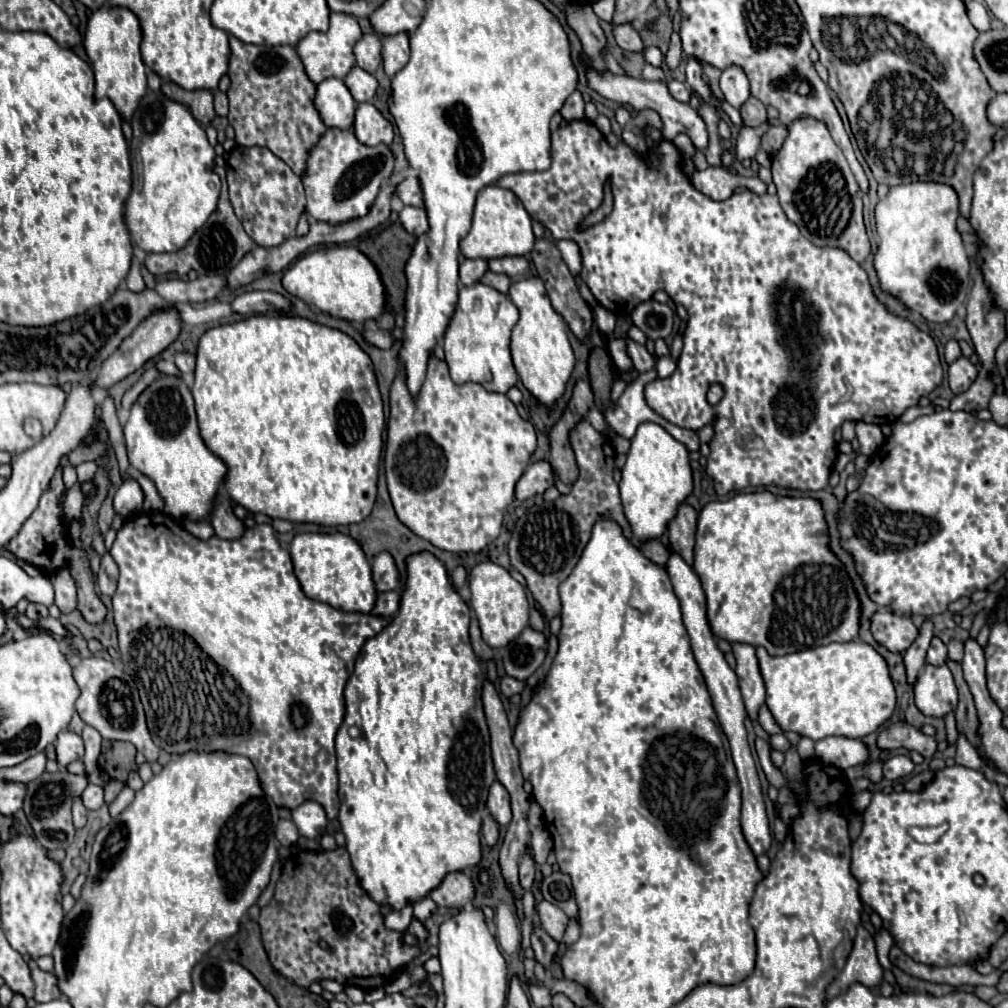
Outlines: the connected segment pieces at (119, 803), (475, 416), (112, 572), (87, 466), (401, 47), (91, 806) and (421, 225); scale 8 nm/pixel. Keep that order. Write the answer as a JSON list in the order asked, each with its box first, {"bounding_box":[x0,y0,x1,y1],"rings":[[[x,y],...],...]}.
[{"bounding_box":[109,786,135,818],"rings":[[[125,786],[115,800],[109,805],[109,812],[112,818],[117,817],[130,802],[135,798],[135,791]]]},{"bounding_box":[383,357,537,553],"rings":[[[431,357],[429,361],[427,379],[419,397],[409,395],[403,373],[393,381],[391,417],[383,457],[389,495],[399,521],[439,549],[479,553],[499,537],[503,513],[515,497],[517,477],[525,471],[535,447],[537,437],[533,425],[519,417],[517,407],[507,399],[507,395],[491,393],[477,383],[455,385],[445,361],[439,361],[437,357]]]},{"bounding_box":[97,553,119,595],"rings":[[[105,553],[103,561],[101,561],[99,575],[97,575],[97,589],[103,595],[113,595],[115,589],[117,589],[117,577],[119,577],[117,563],[113,561],[113,557],[109,553]]]},{"bounding_box":[77,463,97,481],"rings":[[[81,463],[77,465],[77,475],[79,475],[79,481],[91,481],[95,477],[95,471],[97,471],[97,465],[95,463]]]},{"bounding_box":[383,33,409,77],"rings":[[[405,33],[389,35],[383,39],[383,69],[389,77],[397,73],[397,69],[405,67],[405,61],[409,61],[409,39]]]},{"bounding_box":[81,783,103,811],"rings":[[[89,783],[87,789],[81,793],[81,801],[87,811],[95,811],[103,805],[103,787]]]},{"bounding_box":[399,207,429,235],"rings":[[[403,207],[399,213],[399,221],[411,235],[421,235],[425,233],[425,229],[429,229],[425,211],[419,207]]]}]

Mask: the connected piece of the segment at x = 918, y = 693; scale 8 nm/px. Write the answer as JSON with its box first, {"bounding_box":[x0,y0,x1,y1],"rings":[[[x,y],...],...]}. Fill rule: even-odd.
{"bounding_box":[915,663,957,719],"rings":[[[925,663],[915,681],[915,705],[927,717],[945,719],[947,713],[957,709],[957,687],[947,665]]]}

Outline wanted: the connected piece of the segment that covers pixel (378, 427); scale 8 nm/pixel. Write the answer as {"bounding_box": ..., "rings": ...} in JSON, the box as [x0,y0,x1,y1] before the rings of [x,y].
{"bounding_box":[191,315,385,527],"rings":[[[255,315],[245,321],[211,327],[199,339],[195,383],[191,393],[195,399],[197,423],[201,421],[199,425],[201,439],[205,441],[209,451],[215,453],[227,465],[223,487],[235,503],[243,505],[251,513],[263,513],[271,519],[285,519],[295,523],[317,523],[325,527],[359,523],[371,513],[377,497],[377,473],[379,473],[379,459],[383,451],[385,415],[383,415],[383,401],[377,389],[371,359],[365,351],[359,349],[359,345],[349,335],[325,325],[317,325],[309,319],[289,317],[289,315],[277,315],[277,317]]]}

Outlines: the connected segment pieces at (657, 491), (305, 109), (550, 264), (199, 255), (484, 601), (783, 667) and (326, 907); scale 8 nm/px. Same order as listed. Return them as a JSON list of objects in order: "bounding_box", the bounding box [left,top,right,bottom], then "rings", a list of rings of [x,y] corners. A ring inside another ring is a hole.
[{"bounding_box":[619,423,693,541],"rings":[[[641,423],[631,439],[627,463],[623,467],[623,479],[619,483],[623,509],[633,525],[633,533],[639,541],[655,539],[665,533],[669,517],[677,513],[677,505],[693,491],[692,468],[689,451],[673,435],[669,435],[657,423]]]},{"bounding_box":[229,37,325,175],"rings":[[[229,37],[229,123],[235,129],[235,141],[245,147],[267,147],[277,157],[281,157],[295,175],[303,175],[307,167],[309,151],[325,133],[317,109],[313,109],[315,85],[305,77],[301,59],[291,45],[267,47],[267,45],[247,45],[237,37]]]},{"bounding_box":[531,237,593,337],"rings":[[[541,237],[541,239],[535,239],[535,247],[531,251],[531,259],[537,267],[537,273],[539,277],[543,279],[545,283],[545,289],[547,289],[547,295],[553,303],[553,307],[563,315],[565,323],[569,325],[569,329],[577,335],[577,337],[587,337],[589,331],[591,331],[591,321],[593,321],[593,315],[591,315],[591,309],[587,307],[587,303],[583,301],[583,297],[579,295],[577,291],[577,285],[575,285],[575,279],[573,275],[569,273],[569,267],[565,265],[563,257],[561,257],[561,251],[557,249],[555,241],[547,239],[547,237]]]},{"bounding_box":[145,167,253,277],"rings":[[[215,167],[215,173],[223,181],[223,189],[221,189],[221,195],[219,195],[217,209],[211,213],[211,217],[205,221],[205,225],[189,239],[187,247],[181,249],[179,253],[161,253],[161,255],[149,253],[145,257],[145,267],[155,277],[163,277],[163,275],[169,275],[169,273],[175,273],[179,277],[185,277],[189,273],[189,269],[195,269],[199,275],[225,275],[253,247],[253,241],[245,233],[241,221],[235,217],[235,211],[233,211],[233,207],[229,203],[223,167]]]},{"bounding_box":[469,561,529,649],"rings":[[[491,561],[475,565],[469,573],[469,587],[473,593],[469,603],[479,621],[483,641],[489,647],[493,647],[493,649],[505,647],[507,643],[515,641],[521,635],[521,631],[529,625],[529,611],[527,611],[529,603],[527,603],[525,589],[501,565],[495,565]]]},{"bounding_box":[755,641,895,741],"rings":[[[849,641],[849,643],[833,643],[825,647],[805,649],[783,657],[769,657],[765,649],[755,649],[759,671],[765,681],[767,689],[767,707],[781,727],[781,731],[795,731],[803,737],[813,741],[825,737],[849,737],[861,739],[873,731],[877,731],[893,713],[895,709],[895,689],[889,677],[889,669],[885,659],[867,643],[863,641]]]},{"bounding_box":[259,847,429,991],"rings":[[[337,847],[335,851],[315,853],[315,851],[297,851],[289,855],[289,859],[283,865],[281,879],[275,887],[275,897],[267,907],[261,909],[259,927],[263,935],[263,945],[269,955],[269,961],[273,967],[293,981],[299,987],[309,987],[313,981],[321,979],[333,979],[341,985],[355,985],[363,991],[371,991],[377,987],[383,987],[387,981],[393,979],[393,975],[399,973],[401,967],[409,965],[419,953],[421,945],[427,941],[429,931],[419,919],[411,919],[405,933],[411,933],[417,937],[419,945],[407,945],[403,941],[401,931],[393,931],[385,927],[381,905],[375,903],[363,887],[357,885],[357,875],[353,871],[349,853],[343,847]],[[319,939],[327,943],[327,949],[319,947]]]}]

